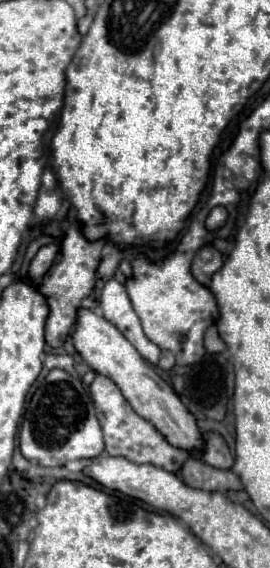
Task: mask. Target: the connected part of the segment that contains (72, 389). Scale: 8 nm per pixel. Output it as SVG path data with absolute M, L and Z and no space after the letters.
M51 370L45 382L31 396L21 432L19 450L27 460L35 460L43 466L63 466L69 460L85 460L103 454L103 432L95 416L95 406L79 378L73 378L65 370Z

